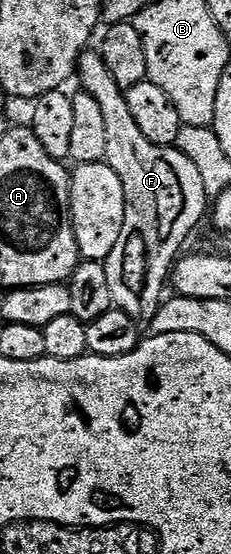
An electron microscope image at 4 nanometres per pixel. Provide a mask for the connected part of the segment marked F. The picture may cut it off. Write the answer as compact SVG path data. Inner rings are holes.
M87 49L78 56L78 66L76 68L76 79L82 82L81 90L85 94L96 97L96 102L100 105L100 110L104 113L104 134L106 139L106 158L104 162L112 169L112 173L116 173L116 177L120 177L120 181L124 185L124 225L120 229L120 241L116 241L112 253L108 253L108 257L104 260L106 272L108 273L108 289L112 289L112 297L114 298L114 307L119 311L128 313L133 319L139 321L153 320L154 315L158 312L160 304L163 302L164 294L162 290L168 287L168 280L172 275L172 268L180 258L178 250L182 247L182 242L189 237L194 231L194 226L202 219L202 214L208 211L208 196L205 191L204 180L200 177L200 171L196 165L189 160L184 152L178 150L177 147L157 147L152 141L148 141L148 137L144 137L144 133L140 133L140 128L136 126L136 121L132 118L132 109L128 109L128 101L126 100L126 91L120 85L116 85L116 81L112 77L112 73L108 73L108 65L103 61L101 54L97 50Z

